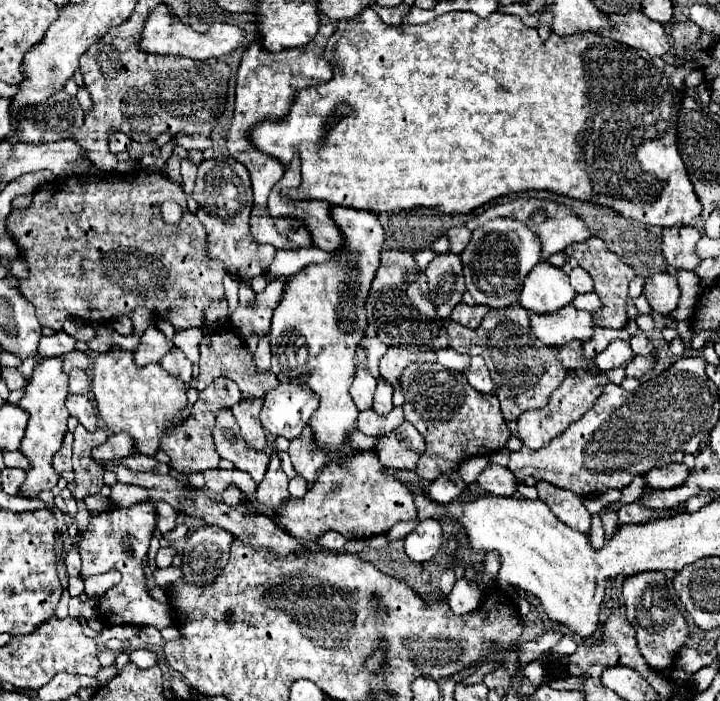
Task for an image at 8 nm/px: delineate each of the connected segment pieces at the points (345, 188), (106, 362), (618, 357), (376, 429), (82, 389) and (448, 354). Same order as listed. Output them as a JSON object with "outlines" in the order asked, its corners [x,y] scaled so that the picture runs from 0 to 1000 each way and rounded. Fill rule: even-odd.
{"outlines":[[[[513,10],[504,13],[504,21],[482,30],[471,30],[468,44],[460,50],[450,71],[450,81],[463,93],[463,113],[443,121],[418,127],[410,136],[404,161],[393,173],[365,173],[349,187],[349,204],[371,218],[385,224],[393,235],[401,235],[407,213],[418,221],[418,252],[421,261],[415,270],[404,270],[401,281],[407,284],[443,284],[460,292],[476,292],[490,298],[504,298],[515,304],[532,301],[563,301],[576,295],[596,295],[615,304],[654,304],[657,298],[676,292],[679,287],[724,275],[724,272],[763,272],[774,278],[785,278],[807,287],[826,287],[838,295],[851,298],[854,304],[890,315],[896,321],[915,324],[938,324],[957,321],[974,304],[974,290],[963,272],[963,264],[954,252],[949,227],[940,215],[940,164],[943,150],[951,138],[951,113],[965,96],[965,84],[954,87],[949,96],[938,96],[924,90],[918,81],[899,81],[899,76],[888,76],[888,70],[876,70],[871,64],[860,64],[860,58],[835,53],[829,47],[801,47],[790,53],[779,53],[765,47],[757,58],[751,58],[746,41],[726,36],[718,21],[682,19],[668,27],[660,19],[626,16],[618,19],[590,36],[535,36],[524,19]],[[471,144],[479,144],[490,153],[490,164],[468,173],[451,198],[446,198],[449,175]]],[[[160,492],[129,512],[126,555],[146,609],[157,618],[179,618],[188,626],[190,643],[199,649],[218,646],[229,612],[251,601],[249,586],[260,575],[257,549],[249,538],[238,538],[221,518],[193,524],[185,515],[185,501],[174,501]]],[[[857,484],[838,504],[832,504],[824,515],[826,515],[826,524],[832,524],[835,529],[846,529],[846,526],[863,524],[863,521],[871,521],[871,515],[876,509],[879,509],[879,501],[876,501],[874,489]]],[[[549,581],[538,592],[524,592],[521,586],[501,586],[496,598],[496,612],[507,621],[535,621],[546,612],[551,612],[560,603],[560,581]]],[[[101,526],[96,532],[96,561],[104,561],[104,563],[121,563],[124,561],[124,541],[121,541],[118,529]]],[[[629,495],[607,498],[604,506],[607,506],[607,518],[613,518],[626,529],[643,529],[651,521],[651,506],[638,506]]]]}

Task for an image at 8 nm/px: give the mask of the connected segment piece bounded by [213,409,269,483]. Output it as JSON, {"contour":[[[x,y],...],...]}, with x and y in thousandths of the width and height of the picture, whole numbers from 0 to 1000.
{"contour":[[[310,583],[299,592],[299,609],[296,609],[296,629],[301,638],[301,646],[310,655],[318,655],[326,660],[326,669],[343,672],[357,689],[365,683],[374,649],[365,643],[349,641],[338,623],[332,623],[332,606],[321,589],[321,583]]]}

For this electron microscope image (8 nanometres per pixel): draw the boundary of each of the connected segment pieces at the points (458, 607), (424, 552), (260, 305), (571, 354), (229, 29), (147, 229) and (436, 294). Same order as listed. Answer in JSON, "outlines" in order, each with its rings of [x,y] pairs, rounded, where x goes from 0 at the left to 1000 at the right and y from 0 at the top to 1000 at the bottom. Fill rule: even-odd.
{"outlines":[[[[635,832],[635,843],[626,843],[621,852],[621,860],[629,874],[646,877],[668,863],[668,840],[657,837],[651,832]]],[[[590,740],[563,766],[563,789],[576,803],[590,803],[607,792],[613,775],[615,775],[613,746],[604,740]]],[[[385,398],[368,409],[368,415],[354,421],[354,432],[349,435],[329,435],[329,441],[321,447],[321,464],[326,464],[326,472],[335,475],[335,481],[349,481],[349,475],[368,481],[374,475],[376,464],[376,447],[382,444],[385,429],[393,421],[396,398]]],[[[796,486],[796,489],[790,489],[790,492],[779,492],[779,495],[774,495],[774,504],[779,506],[779,512],[782,512],[782,518],[790,524],[790,529],[796,529],[796,526],[801,526],[801,524],[815,524],[815,526],[821,526],[824,524],[824,515],[821,512],[810,512],[807,509],[807,489],[804,486]]],[[[218,7],[213,16],[207,16],[204,30],[196,41],[193,70],[201,76],[218,76],[218,78],[251,78],[263,84],[293,84],[293,81],[310,81],[321,76],[335,58],[340,56],[340,44],[329,36],[318,33],[299,33],[285,47],[276,47],[257,36],[249,24],[243,24],[232,7]]],[[[190,241],[176,250],[146,247],[76,255],[49,275],[38,298],[15,301],[10,330],[21,338],[21,350],[43,384],[43,392],[26,401],[26,415],[49,435],[54,461],[74,472],[88,472],[93,455],[143,461],[163,449],[179,449],[188,438],[204,438],[215,452],[238,458],[246,472],[282,466],[282,441],[310,424],[313,378],[288,367],[288,332],[282,321],[260,301],[254,270],[224,247]],[[232,284],[254,295],[254,315],[249,321],[224,315],[221,295]]],[[[615,361],[607,364],[590,384],[596,404],[596,424],[607,441],[607,452],[621,455],[632,435],[643,429],[646,401],[638,364]]]]}

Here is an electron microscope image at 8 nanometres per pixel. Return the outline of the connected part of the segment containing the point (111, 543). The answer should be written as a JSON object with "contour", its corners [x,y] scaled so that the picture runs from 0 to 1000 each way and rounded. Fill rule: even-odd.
{"contour":[[[199,715],[182,723],[154,723],[151,729],[126,740],[121,760],[110,777],[113,789],[113,823],[126,823],[149,815],[165,815],[168,829],[157,835],[140,854],[138,872],[151,892],[190,892],[190,894],[240,894],[243,886],[238,880],[238,866],[215,857],[201,840],[201,820],[199,820],[199,795],[204,792],[207,772],[215,757],[215,720],[210,715]],[[171,772],[179,772],[185,780],[185,792],[171,786]]]}

